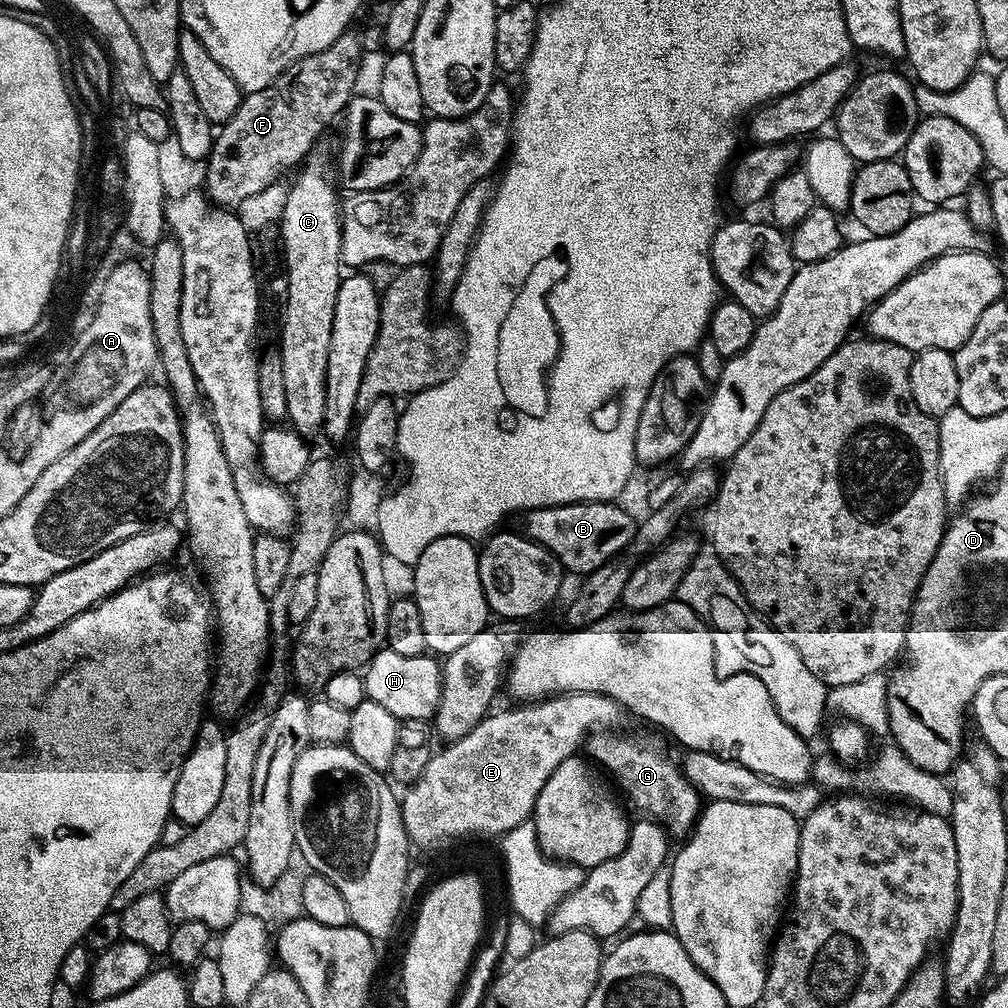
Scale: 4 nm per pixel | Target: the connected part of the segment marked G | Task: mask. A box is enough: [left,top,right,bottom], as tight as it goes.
[586,730,702,837]

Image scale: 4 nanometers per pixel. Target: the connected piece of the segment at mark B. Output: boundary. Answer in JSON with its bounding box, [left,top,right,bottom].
[523,500,637,578]

